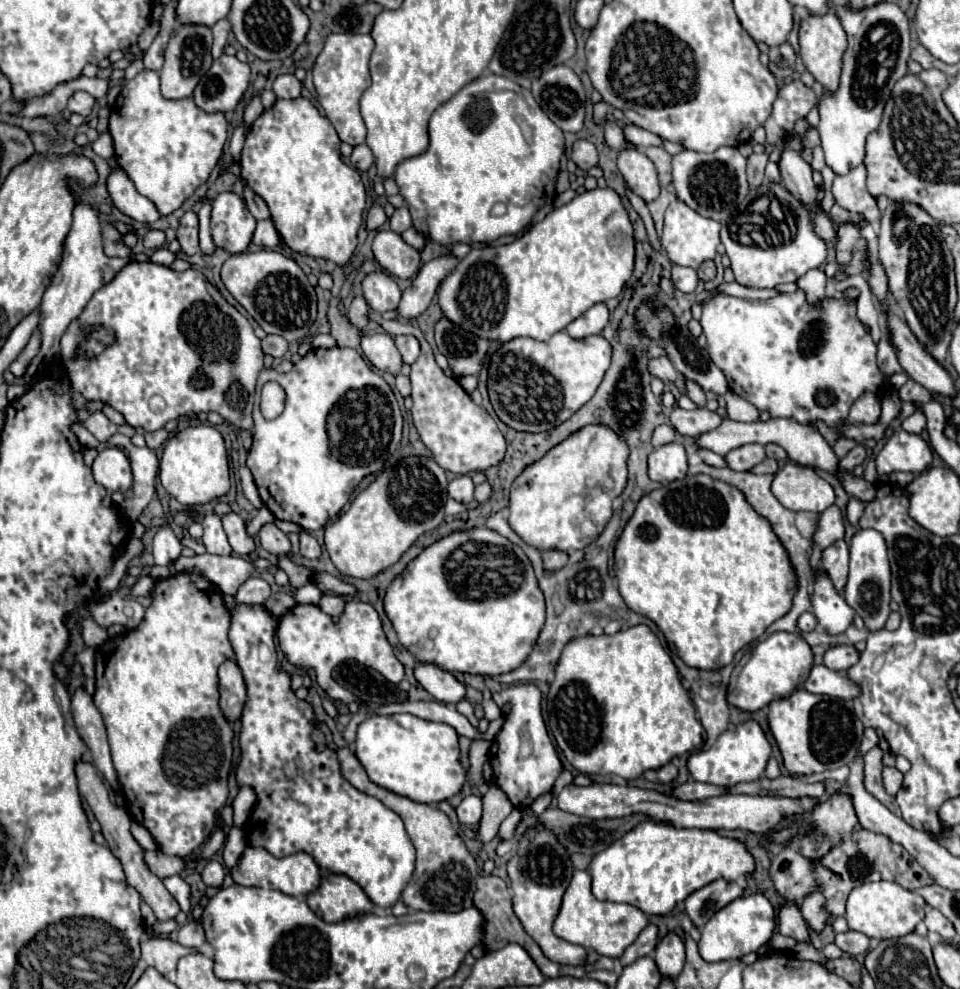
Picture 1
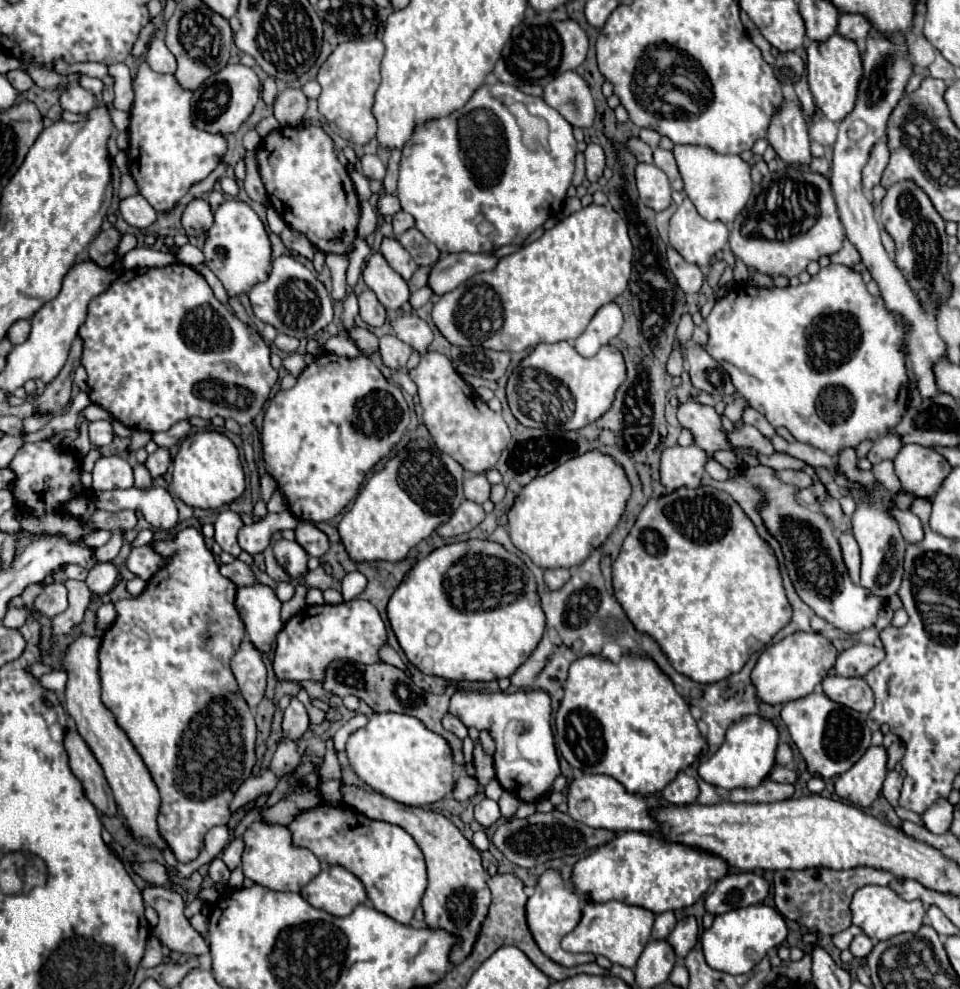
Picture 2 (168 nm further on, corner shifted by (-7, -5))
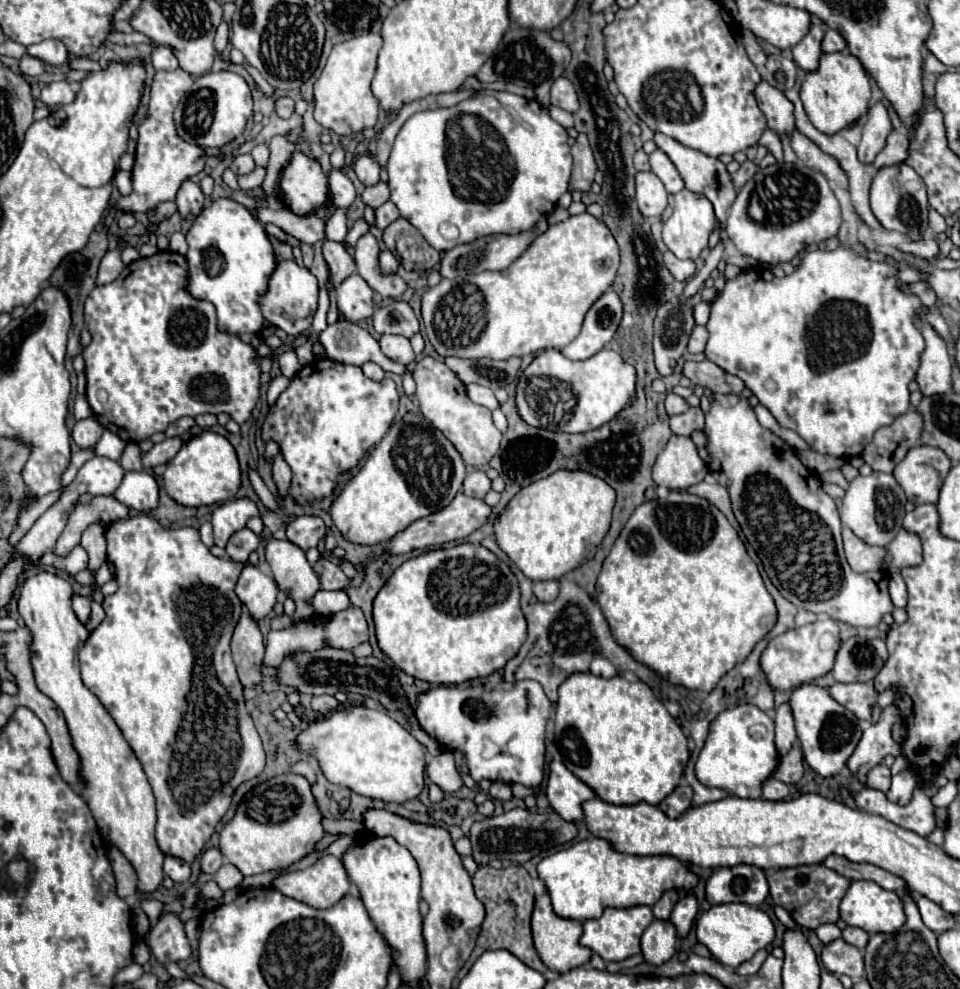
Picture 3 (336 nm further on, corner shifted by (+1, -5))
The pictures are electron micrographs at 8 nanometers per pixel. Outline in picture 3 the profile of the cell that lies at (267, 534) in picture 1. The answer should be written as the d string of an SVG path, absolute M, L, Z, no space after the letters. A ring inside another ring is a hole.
M272 539L266 545L266 561L278 587L296 601L294 621L316 615L310 601L312 595L320 589L320 581L312 571L310 563L306 561L304 551L290 541Z

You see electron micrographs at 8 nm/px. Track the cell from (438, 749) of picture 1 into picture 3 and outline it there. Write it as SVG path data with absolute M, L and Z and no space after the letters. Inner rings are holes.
M368 707L338 711L326 721L312 723L298 735L298 743L318 759L330 783L344 785L358 795L404 803L416 799L424 789L426 749L386 711Z

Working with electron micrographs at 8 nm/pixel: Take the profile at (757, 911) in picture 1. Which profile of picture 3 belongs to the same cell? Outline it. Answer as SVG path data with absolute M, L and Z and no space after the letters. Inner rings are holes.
M730 903L730 905L712 905L704 911L696 921L696 939L718 963L736 969L740 963L750 961L758 949L768 947L776 937L772 919L758 907L746 903Z

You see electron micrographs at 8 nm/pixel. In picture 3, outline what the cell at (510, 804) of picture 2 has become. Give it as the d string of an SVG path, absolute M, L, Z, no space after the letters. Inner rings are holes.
M492 783L492 787L490 787L490 797L492 799L500 799L502 803L506 803L506 801L510 801L512 799L512 789L510 789L510 785L506 785L506 783Z

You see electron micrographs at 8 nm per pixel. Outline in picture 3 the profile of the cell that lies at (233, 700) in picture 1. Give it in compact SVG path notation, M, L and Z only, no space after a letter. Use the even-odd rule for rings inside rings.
M248 611L242 613L232 635L232 657L238 671L238 679L244 687L256 687L262 681L264 641L258 623Z

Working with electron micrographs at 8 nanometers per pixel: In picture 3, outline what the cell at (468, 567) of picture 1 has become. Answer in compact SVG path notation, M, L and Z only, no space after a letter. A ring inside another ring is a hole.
M460 543L404 561L374 599L380 649L404 673L450 685L502 669L526 639L520 587L512 569L490 549Z

